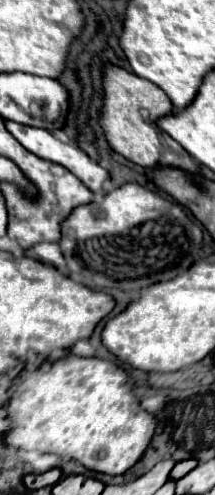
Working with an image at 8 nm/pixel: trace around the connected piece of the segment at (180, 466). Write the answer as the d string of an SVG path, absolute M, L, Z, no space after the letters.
M185 459L185 461L179 461L173 471L171 471L171 479L181 479L183 475L187 475L191 469L197 467L197 459Z

